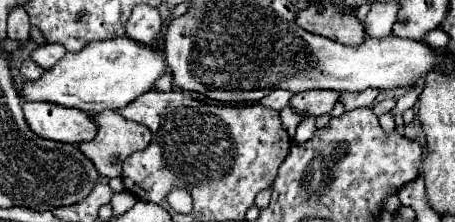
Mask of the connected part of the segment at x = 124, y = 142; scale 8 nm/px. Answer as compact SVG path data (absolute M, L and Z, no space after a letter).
M103 111L99 115L95 115L95 123L97 123L97 137L93 141L87 141L87 143L81 143L79 149L93 161L93 165L97 167L97 171L103 175L103 177L121 177L121 167L123 167L123 161L135 153L135 151L141 151L149 145L151 141L151 131L135 121L129 121L125 117L121 117L117 111Z

